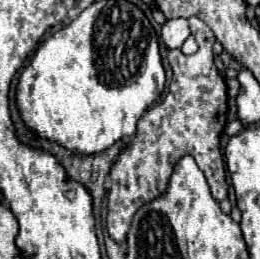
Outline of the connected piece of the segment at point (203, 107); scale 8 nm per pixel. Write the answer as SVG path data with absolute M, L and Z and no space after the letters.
M199 17L189 19L189 29L199 45L199 51L193 55L183 55L179 49L171 49L167 53L169 65L173 69L169 93L159 105L151 107L139 119L137 133L131 145L117 157L111 167L107 231L117 243L127 239L127 231L135 211L165 189L175 161L183 155L191 155L197 165L201 165L201 171L205 173L211 193L217 201L223 201L227 197L225 165L219 149L219 135L227 123L227 85L213 63L211 49L215 43L215 35L211 33L211 29Z

